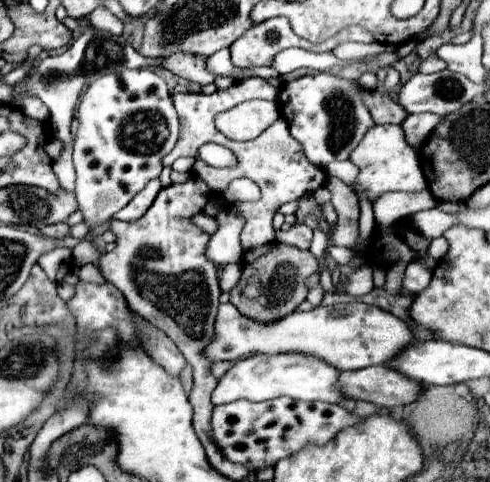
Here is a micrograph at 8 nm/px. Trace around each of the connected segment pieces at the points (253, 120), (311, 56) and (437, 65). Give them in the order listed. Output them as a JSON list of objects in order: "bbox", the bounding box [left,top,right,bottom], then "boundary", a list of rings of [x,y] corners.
[{"bbox":[215,100,279,140],"boundary":[[[249,100],[219,113],[215,118],[215,125],[229,140],[251,140],[257,138],[277,118],[279,110],[275,102]]]},{"bbox":[271,48,360,76],"boundary":[[[289,48],[289,50],[279,52],[273,58],[271,68],[275,68],[279,72],[279,76],[285,76],[297,68],[309,68],[309,70],[325,72],[325,70],[331,70],[333,66],[345,66],[359,61],[360,59],[340,60],[335,58],[331,52],[315,54],[315,52],[305,52],[299,48]]]},{"bbox":[419,56,447,74],"boundary":[[[431,56],[431,58],[427,58],[423,64],[421,64],[421,68],[419,68],[419,72],[423,72],[423,74],[431,74],[431,72],[439,72],[439,70],[445,70],[447,66],[445,66],[445,62],[441,62],[441,58],[437,58],[437,56]]]}]

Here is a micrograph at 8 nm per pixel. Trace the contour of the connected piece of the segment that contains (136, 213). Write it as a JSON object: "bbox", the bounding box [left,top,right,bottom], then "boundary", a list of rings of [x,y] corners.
{"bbox":[115,180,161,222],"boundary":[[[151,180],[123,210],[119,210],[115,214],[117,220],[125,220],[125,222],[133,222],[137,218],[141,218],[141,214],[145,214],[145,210],[153,204],[153,198],[157,196],[157,192],[161,190],[159,180]]]}

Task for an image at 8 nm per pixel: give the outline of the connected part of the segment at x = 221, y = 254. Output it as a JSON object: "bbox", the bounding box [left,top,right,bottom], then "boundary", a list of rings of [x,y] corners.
{"bbox":[206,208,243,266],"boundary":[[[233,208],[219,212],[217,216],[217,232],[211,234],[207,244],[206,256],[217,266],[229,264],[229,262],[241,262],[243,248],[239,244],[239,234],[243,228],[243,220],[237,216]]]}

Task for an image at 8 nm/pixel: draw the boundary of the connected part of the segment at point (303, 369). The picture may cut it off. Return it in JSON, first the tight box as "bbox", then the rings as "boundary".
{"bbox":[211,354,343,406],"boundary":[[[301,354],[253,356],[249,360],[235,362],[235,366],[229,368],[229,372],[225,372],[223,378],[219,378],[217,388],[211,394],[211,402],[217,406],[217,404],[229,404],[241,398],[261,402],[261,400],[271,400],[279,396],[289,396],[299,400],[321,400],[321,402],[337,404],[343,398],[335,388],[337,376],[339,376],[339,370],[311,356],[301,356]]]}

